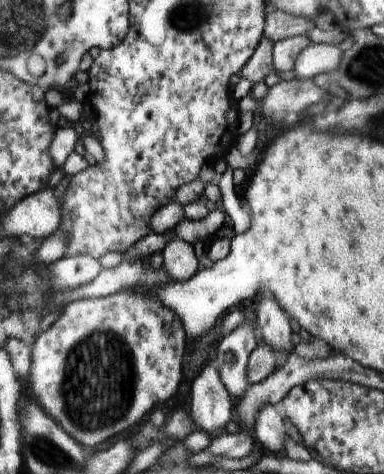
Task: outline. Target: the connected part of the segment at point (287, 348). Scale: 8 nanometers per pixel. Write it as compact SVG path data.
M264 295L257 307L257 323L264 342L274 351L276 369L282 368L293 353L292 329L287 312L270 295Z

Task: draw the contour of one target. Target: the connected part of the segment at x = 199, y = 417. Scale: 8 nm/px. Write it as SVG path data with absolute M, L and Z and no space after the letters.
M215 360L209 361L192 383L191 388L192 394L192 411L191 415L193 419L197 422L200 430L205 430L207 433L210 434L213 438L223 434L224 432L229 431L233 426L231 425L230 418L232 418L232 408L235 405L235 398L231 396L231 394L227 391L225 384L222 382L219 368L217 362Z

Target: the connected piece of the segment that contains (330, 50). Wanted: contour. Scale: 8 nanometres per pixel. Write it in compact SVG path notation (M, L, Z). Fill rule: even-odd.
M313 43L307 46L295 60L293 73L289 75L299 75L301 80L308 80L320 73L334 72L340 64L343 51L339 47L335 47L326 43Z

